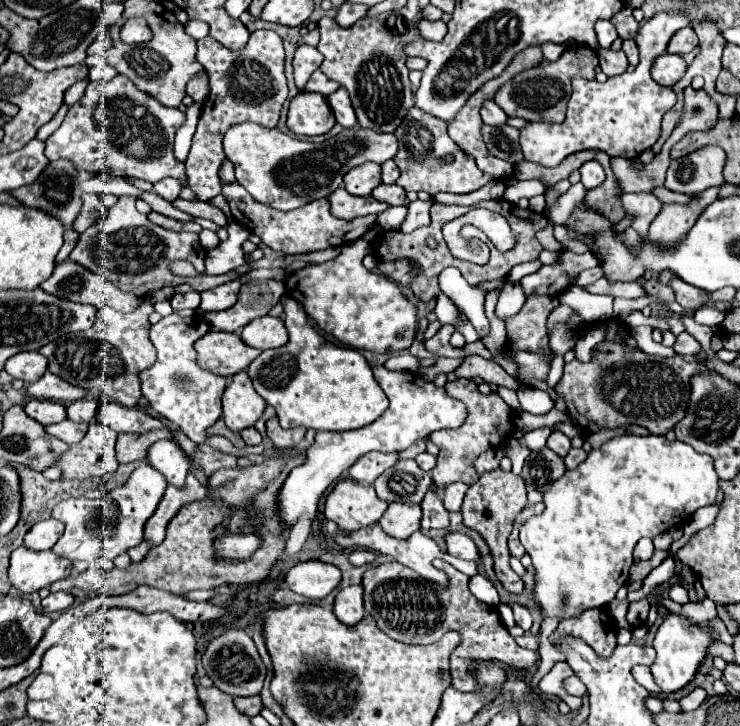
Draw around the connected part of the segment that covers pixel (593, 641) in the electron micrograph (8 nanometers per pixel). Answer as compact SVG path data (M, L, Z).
M592 608L576 620L562 620L552 632L550 642L558 644L562 636L574 636L586 642L600 658L610 658L616 648L618 626L604 608Z

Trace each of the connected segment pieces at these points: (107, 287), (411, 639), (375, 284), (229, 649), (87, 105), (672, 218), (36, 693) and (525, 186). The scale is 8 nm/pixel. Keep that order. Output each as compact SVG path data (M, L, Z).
M66 260L64 264L58 264L52 272L52 276L48 280L44 280L44 284L40 284L42 290L46 290L48 294L56 294L58 298L64 298L64 300L70 300L70 302L80 302L80 304L92 304L96 308L114 308L114 310L120 310L120 312L132 312L138 308L140 304L140 298L138 296L132 296L124 290L120 290L118 286L114 286L112 282L104 280L102 276L96 276L94 272L88 272L86 268L74 264L72 260Z
M434 560L434 568L446 572L448 586L442 588L426 578L418 576L400 562L386 562L376 568L370 568L364 574L364 608L366 614L372 614L378 628L396 642L404 644L432 644L438 642L446 632L456 630L462 636L460 648L452 654L452 684L460 692L476 692L478 684L472 674L474 660L498 660L514 670L528 670L538 662L536 652L520 648L508 630L500 624L496 606L480 602L470 590L470 576L458 572L442 560Z
M362 238L344 244L342 252L334 260L294 272L284 286L292 298L302 302L306 314L314 318L326 334L332 334L342 344L356 350L396 354L410 348L414 342L418 308L402 296L396 282L364 268L364 248L370 248L370 244Z
M230 628L222 636L214 638L208 644L206 652L202 654L202 664L204 664L208 678L214 682L214 686L230 696L256 696L256 694L260 694L264 678L266 678L266 666L258 654L250 634L246 634L244 630L238 630L238 628Z
M122 74L106 82L88 82L84 98L74 104L62 126L46 140L48 160L72 160L76 168L122 178L142 178L158 182L166 176L184 182L184 164L172 156L176 128L184 124L184 112L168 108L154 96L138 90Z
M708 188L690 200L690 204L664 204L660 214L650 224L648 240L656 240L656 244L676 244L680 236L688 234L698 216L718 198L720 188Z
M38 674L28 688L30 700L52 700L54 694L54 680L50 674Z
M524 180L524 182L518 182L516 186L506 188L504 200L512 202L512 204L518 204L518 198L532 198L534 194L546 196L548 190L550 190L550 186L540 182L540 180Z

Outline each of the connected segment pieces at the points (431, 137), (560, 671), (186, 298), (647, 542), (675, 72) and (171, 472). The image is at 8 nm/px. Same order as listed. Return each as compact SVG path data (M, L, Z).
M416 106L410 108L404 122L394 134L400 144L400 152L396 154L394 162L402 172L396 184L402 186L404 190L414 190L414 192L424 190L430 196L438 192L468 194L492 182L492 176L480 172L472 156L468 156L456 142L452 142L452 138L446 132L446 122L438 120L436 116L430 116L428 112L422 112Z
M558 662L542 680L540 680L540 690L542 692L546 692L546 694L552 694L552 696L558 696L560 700L564 700L568 706L570 706L570 710L578 710L580 706L582 706L582 698L574 698L574 696L570 696L566 690L564 690L564 686L562 686L562 682L564 682L564 678L568 678L568 676L572 676L574 672L572 672L572 668L566 664L566 662Z
M198 292L176 294L170 298L170 304L174 310L196 310L200 306L200 294Z
M642 538L642 540L636 544L636 548L634 548L634 560L636 560L636 562L638 562L638 560L648 560L648 558L652 556L652 552L654 552L652 540L650 540L650 538Z
M664 54L652 64L652 78L662 86L674 86L686 72L686 62L682 56Z
M176 438L160 440L160 442L152 444L146 460L156 470L160 470L164 474L168 484L174 484L178 488L184 486L186 474L190 470L190 460L188 460L188 454L182 450L182 446L178 444Z

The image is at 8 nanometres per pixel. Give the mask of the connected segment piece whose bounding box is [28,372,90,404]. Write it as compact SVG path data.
M46 372L40 380L28 384L28 394L32 398L42 398L42 400L56 400L56 402L74 402L80 400L84 396L88 396L90 392L86 388L76 388L64 380L60 380L58 376L52 376L50 372Z

